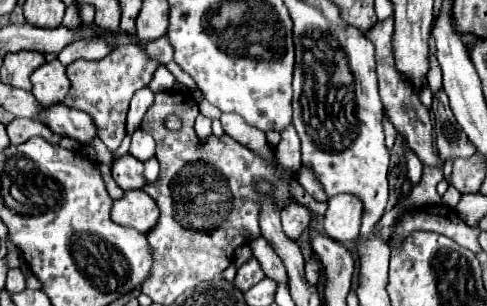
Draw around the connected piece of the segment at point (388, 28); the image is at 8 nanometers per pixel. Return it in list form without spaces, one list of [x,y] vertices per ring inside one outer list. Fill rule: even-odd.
[[[392,17],[378,21],[368,33],[366,37],[374,43],[376,47],[376,73],[378,73],[378,85],[380,85],[380,97],[386,109],[386,117],[390,119],[390,123],[396,127],[396,131],[408,141],[410,149],[420,157],[420,161],[424,165],[438,165],[438,157],[434,153],[434,143],[432,143],[432,122],[428,115],[428,109],[420,103],[414,85],[408,81],[408,77],[404,77],[398,69],[396,69],[396,59],[394,59],[394,51],[392,51],[392,33],[394,33],[394,21]]]

